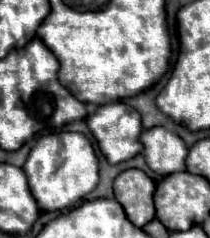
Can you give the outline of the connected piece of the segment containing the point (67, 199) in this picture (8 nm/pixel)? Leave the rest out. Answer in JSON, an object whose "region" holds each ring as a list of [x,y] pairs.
{"region":[[[57,132],[37,138],[23,170],[41,210],[69,210],[99,182],[99,160],[91,140],[81,132]]]}

